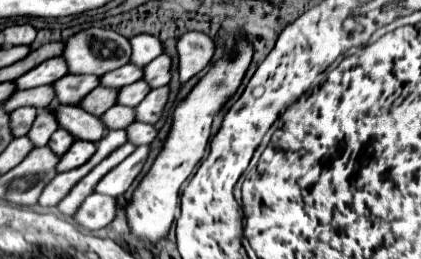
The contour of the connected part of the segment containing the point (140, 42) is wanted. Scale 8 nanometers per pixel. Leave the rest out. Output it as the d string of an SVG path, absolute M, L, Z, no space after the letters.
M139 34L135 38L131 38L131 46L133 46L133 56L131 62L137 66L147 66L151 60L155 60L157 56L163 54L163 44L159 38L149 36L149 34Z

